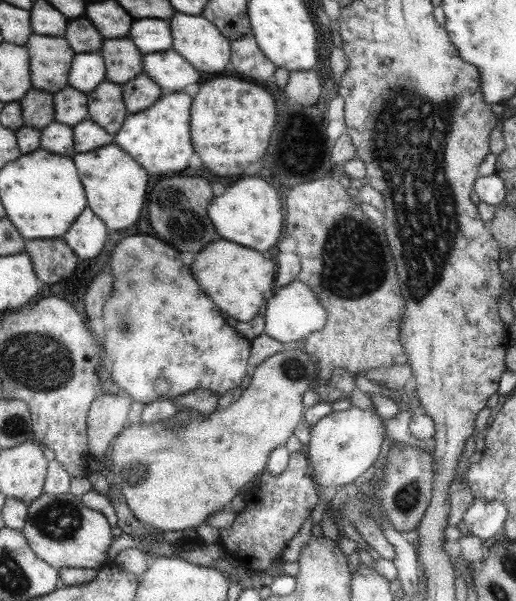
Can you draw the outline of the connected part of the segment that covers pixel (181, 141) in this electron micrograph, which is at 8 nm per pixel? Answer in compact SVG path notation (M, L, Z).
M184 93L162 95L162 99L159 98L150 108L126 118L121 129L113 135L113 143L128 152L150 173L182 171L188 165L188 157L192 155L192 145L188 139L190 101L192 99Z

